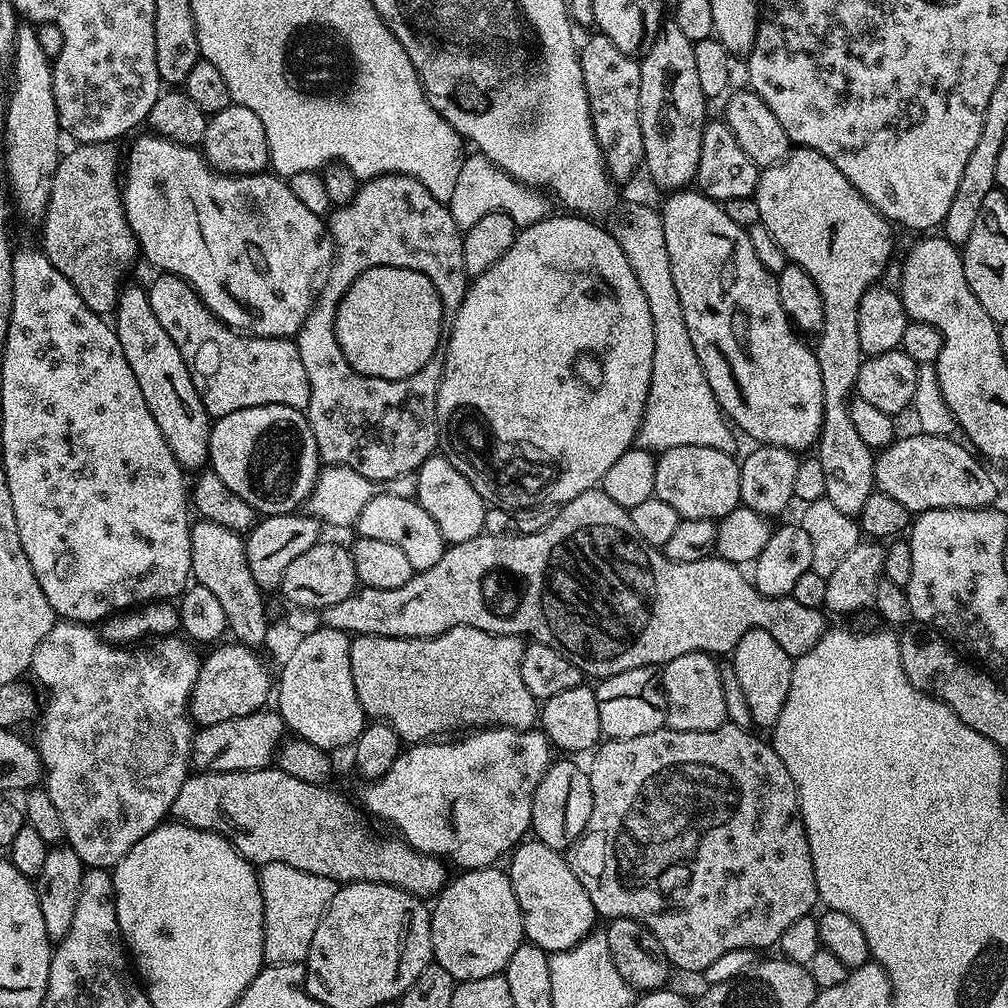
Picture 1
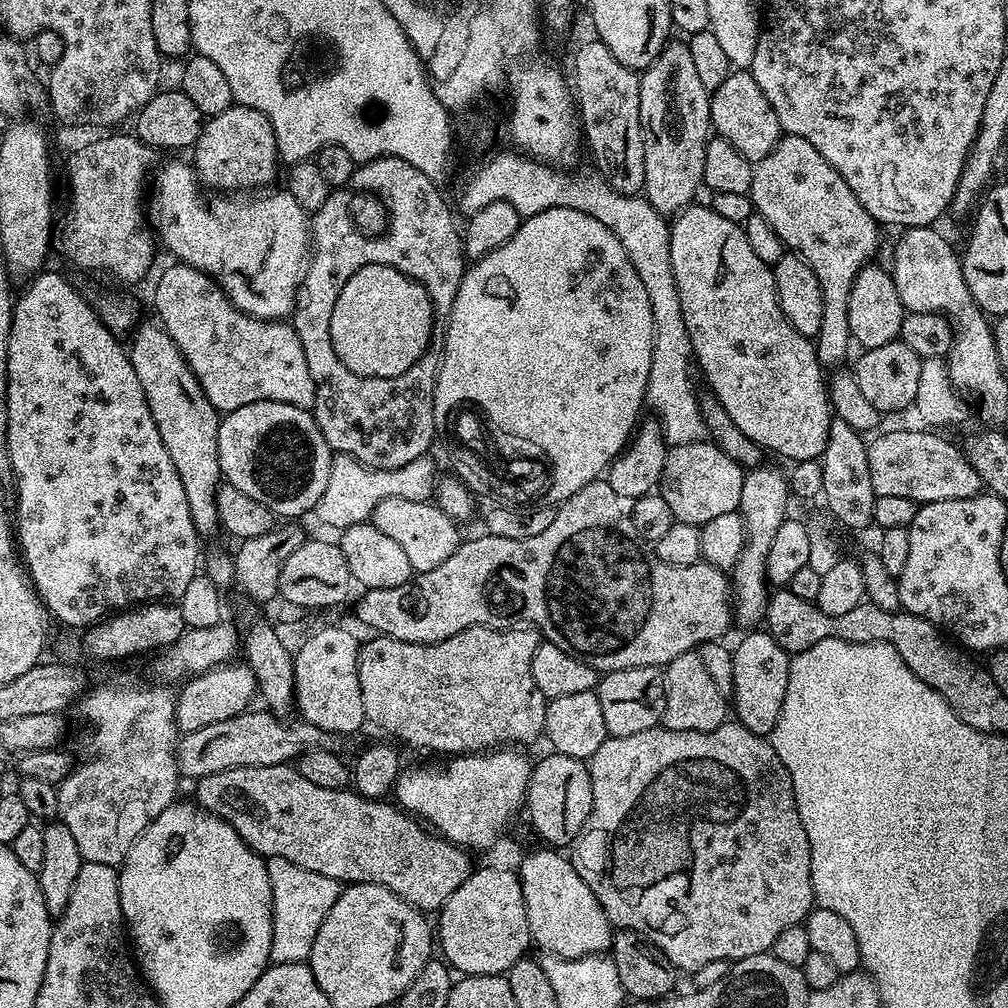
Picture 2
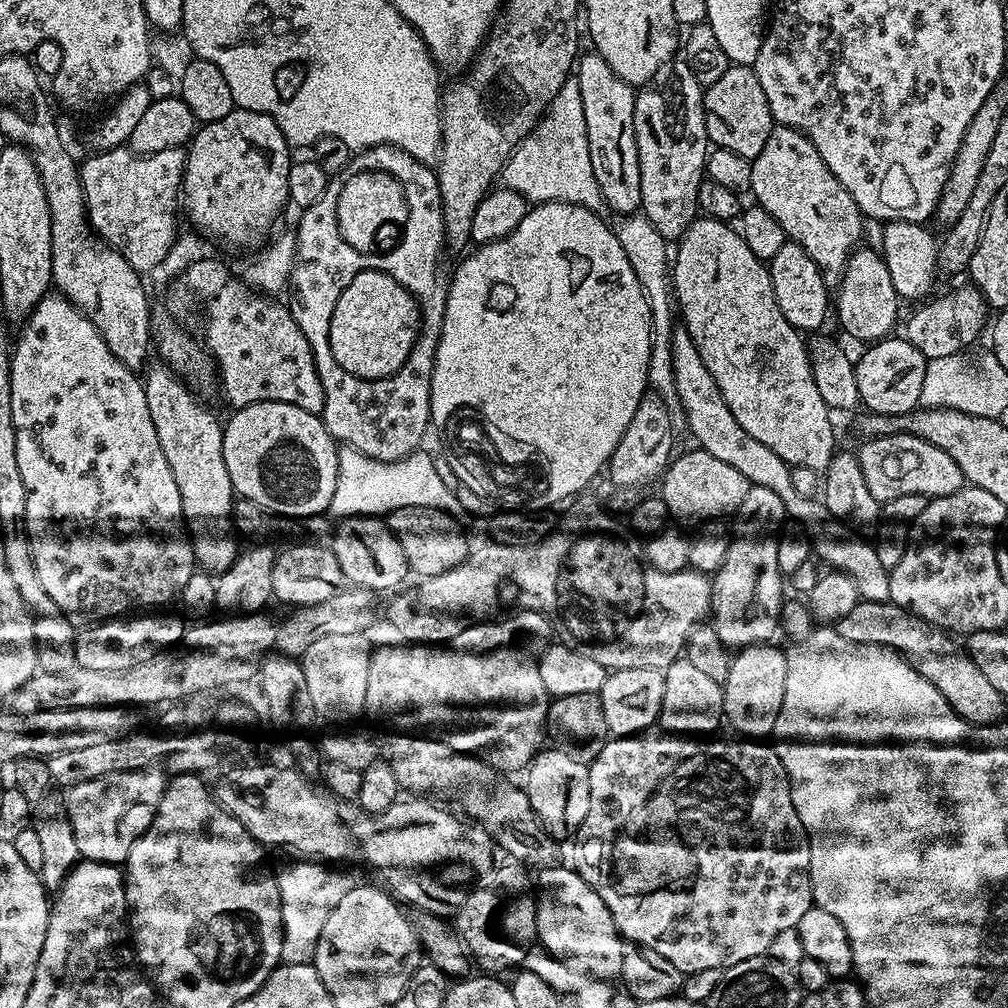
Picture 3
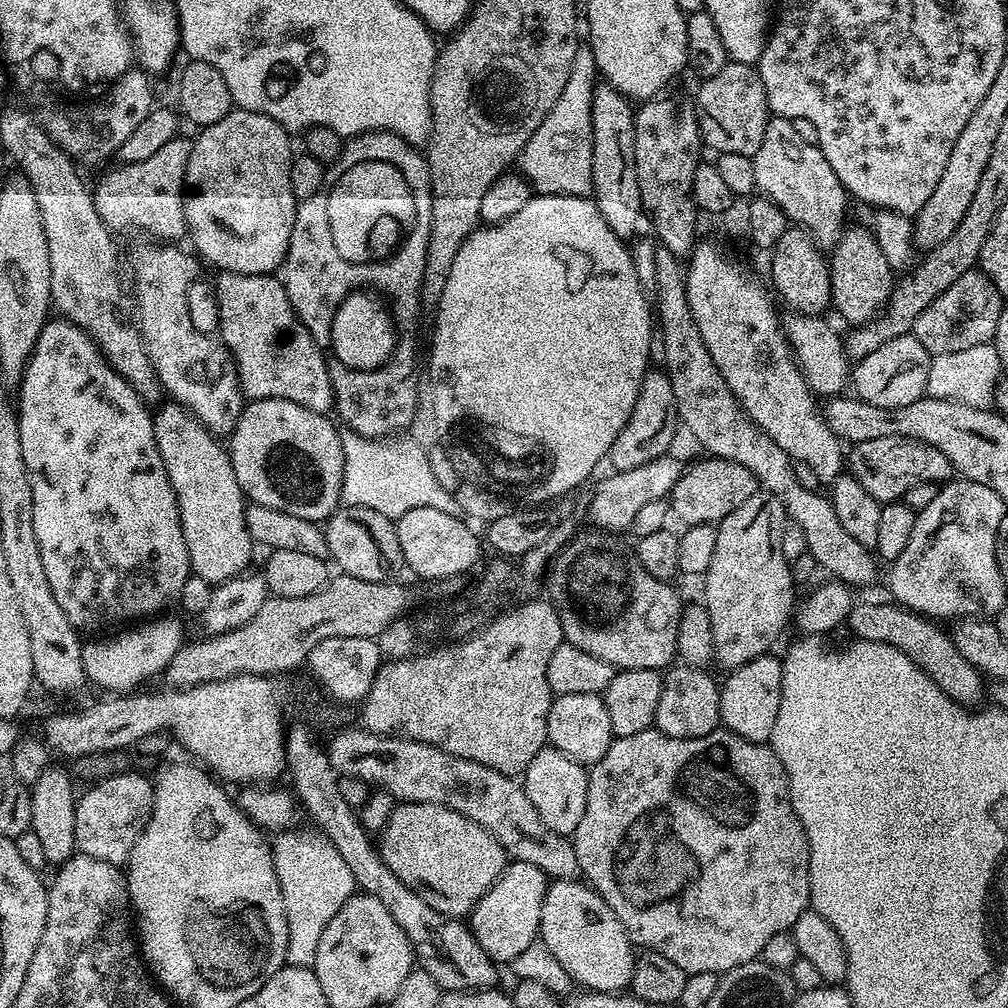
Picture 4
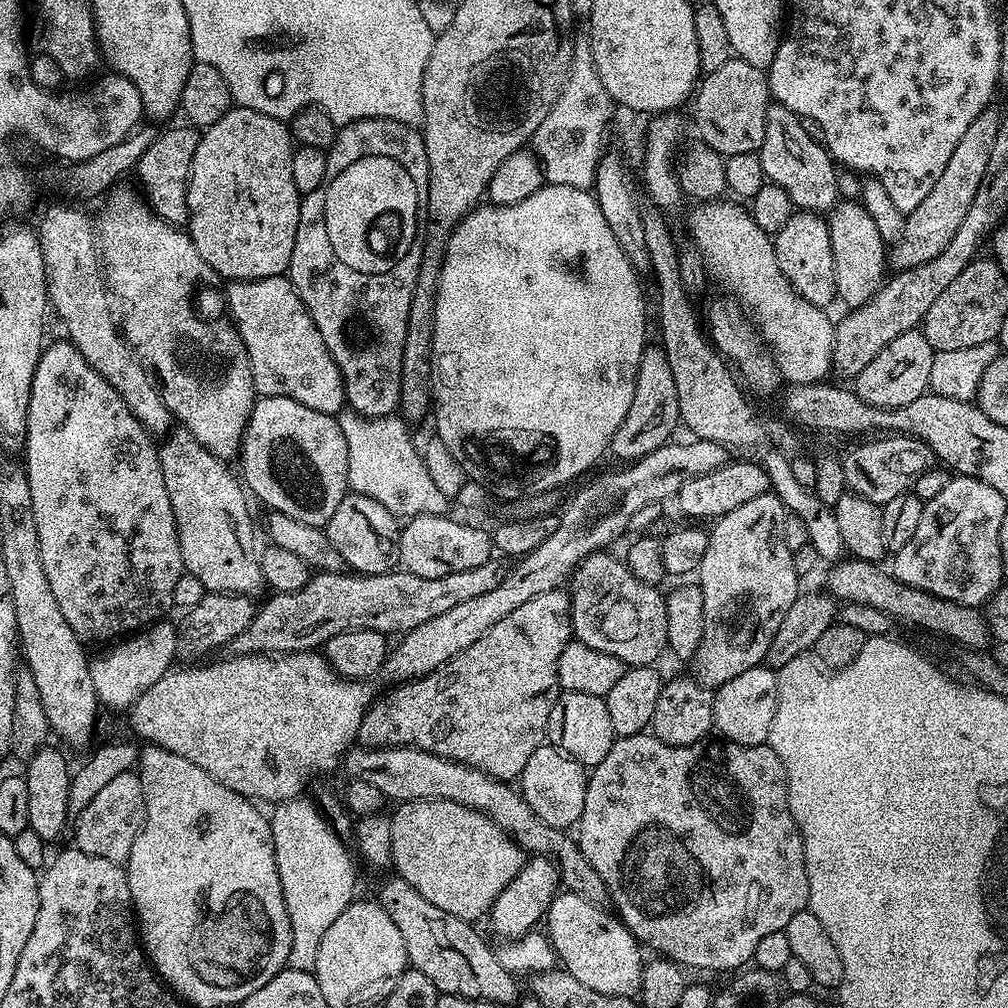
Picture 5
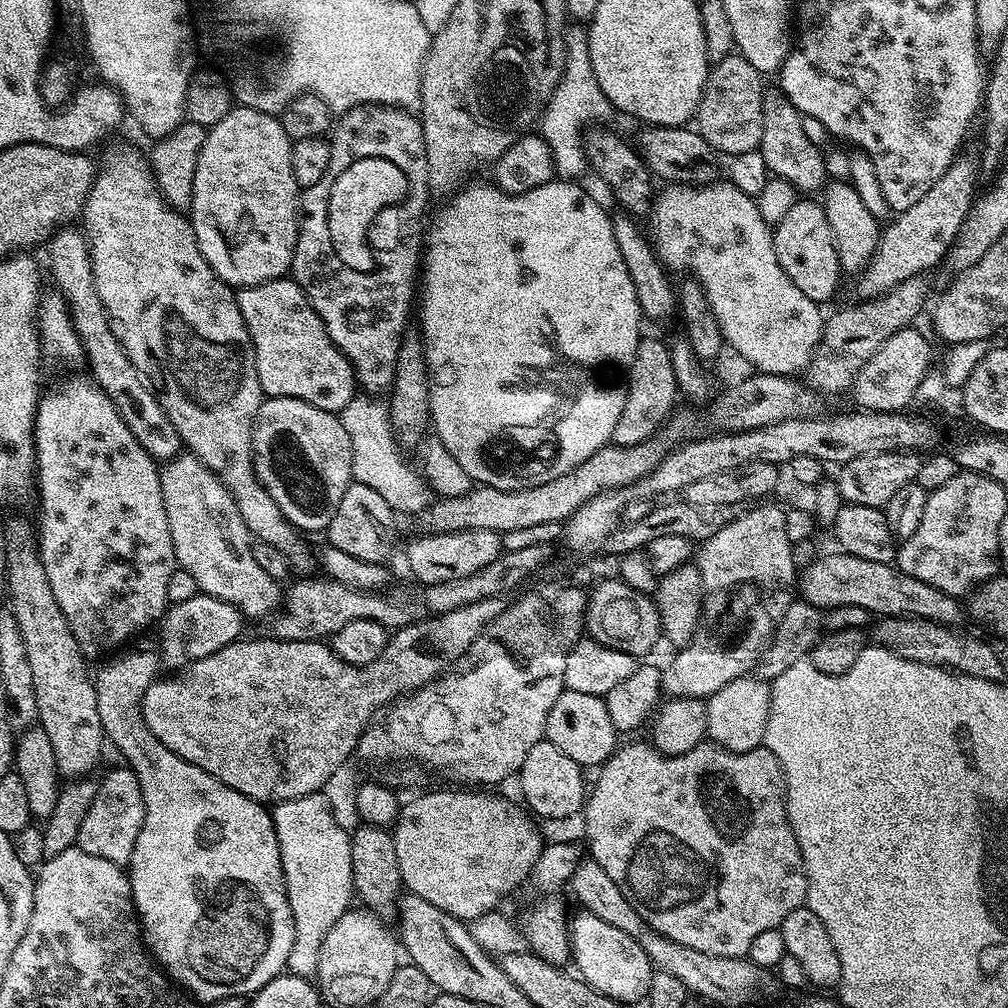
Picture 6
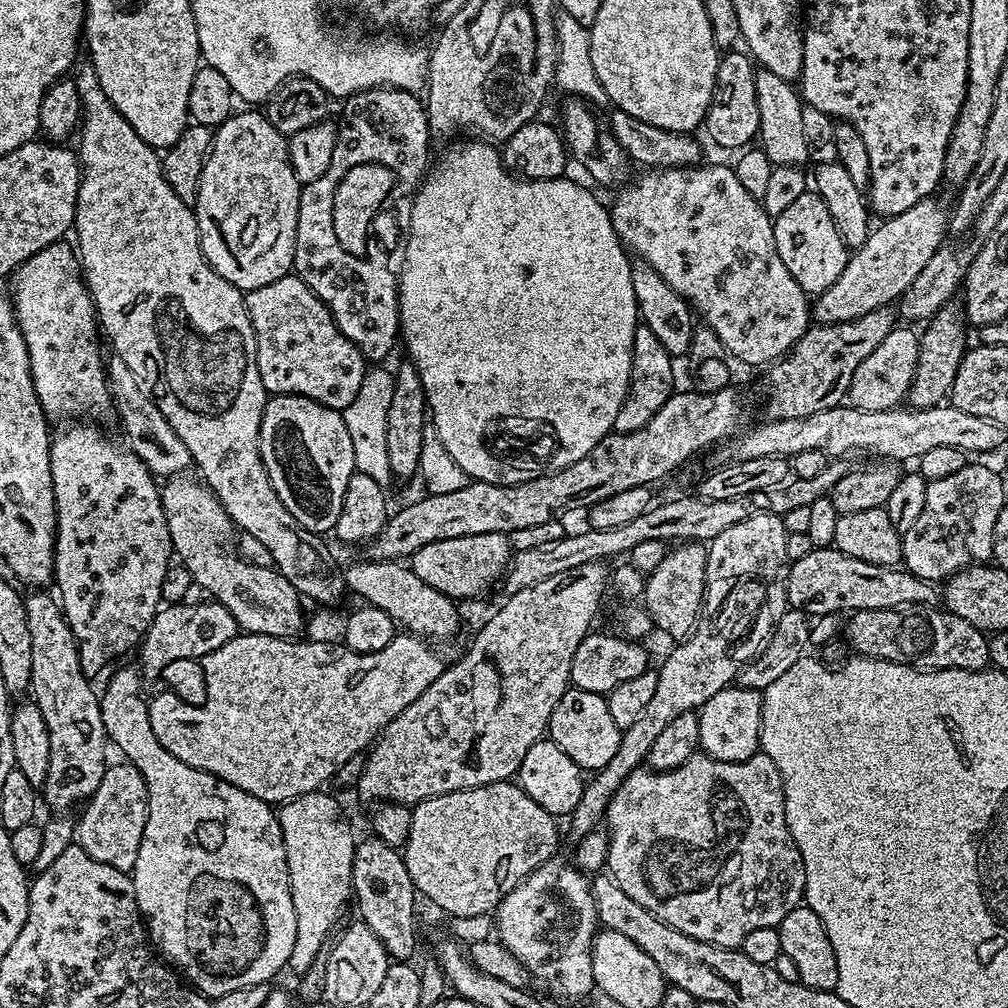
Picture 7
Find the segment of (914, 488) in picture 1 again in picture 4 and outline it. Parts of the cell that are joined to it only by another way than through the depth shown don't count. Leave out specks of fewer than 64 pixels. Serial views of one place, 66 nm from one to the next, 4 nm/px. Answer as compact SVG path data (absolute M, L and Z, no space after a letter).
M874 438L874 442L862 442L851 445L846 456L847 471L858 482L862 482L862 490L881 502L896 502L910 490L910 486L918 486L918 482L944 482L953 475L950 462L942 450L934 450L921 440L910 438Z

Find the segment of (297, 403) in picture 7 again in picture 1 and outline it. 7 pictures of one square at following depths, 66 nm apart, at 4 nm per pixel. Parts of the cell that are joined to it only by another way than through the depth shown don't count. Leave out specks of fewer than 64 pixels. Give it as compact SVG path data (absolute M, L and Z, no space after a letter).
M281 404L234 410L219 417L212 425L208 443L208 464L210 471L218 474L218 478L222 478L222 482L226 482L226 486L230 486L234 494L238 494L238 498L250 502L250 506L264 516L296 512L314 490L322 467L318 446L314 442L314 430L310 430L307 415L299 408Z

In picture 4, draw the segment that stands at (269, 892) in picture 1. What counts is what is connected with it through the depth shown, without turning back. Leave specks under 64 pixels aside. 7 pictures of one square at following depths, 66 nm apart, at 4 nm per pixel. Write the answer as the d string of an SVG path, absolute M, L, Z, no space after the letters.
M285 830L271 841L272 861L282 890L283 912L286 914L288 941L286 961L293 968L312 968L318 954L322 930L330 926L330 918L357 891L354 874L338 850L319 831Z

